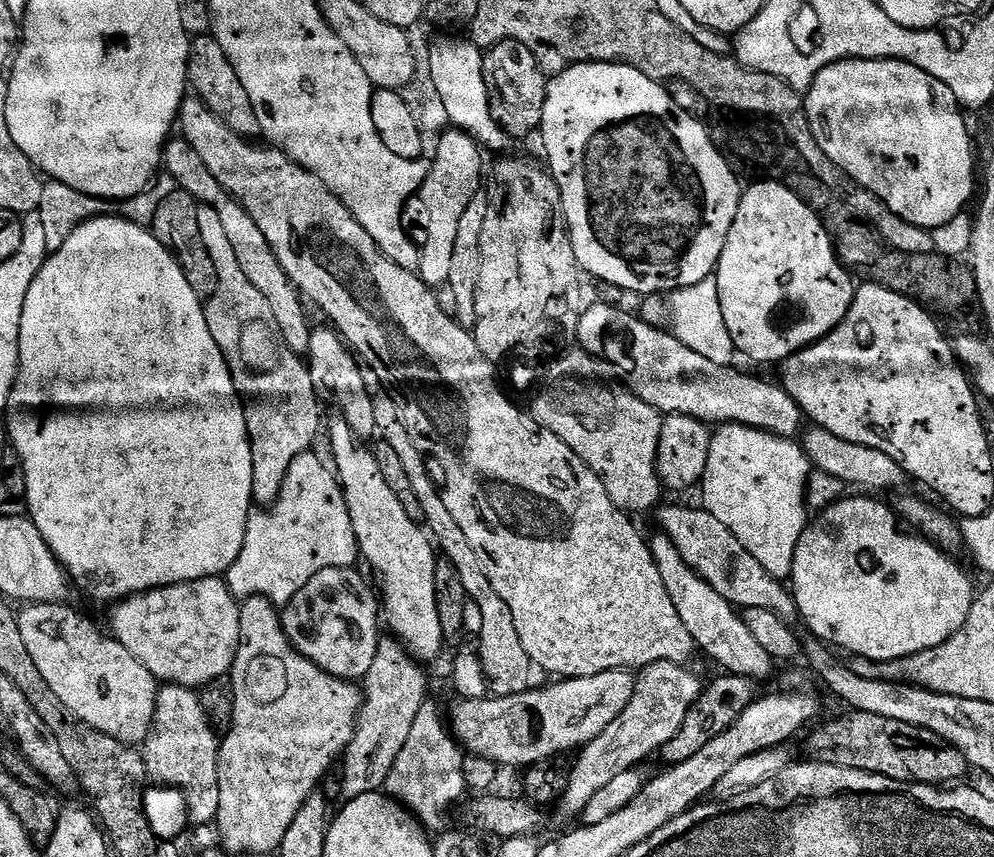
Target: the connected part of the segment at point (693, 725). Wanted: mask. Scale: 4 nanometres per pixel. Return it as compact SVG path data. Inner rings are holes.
M720 674L709 688L707 685L701 691L694 706L690 706L678 734L674 734L674 738L670 738L670 742L664 744L662 757L664 756L665 761L663 763L671 766L686 762L686 758L694 758L694 754L698 754L698 750L706 747L712 739L718 738L718 734L726 734L726 730L730 730L730 726L738 722L742 710L746 710L746 706L750 706L752 701L757 699L756 688L757 685L745 676Z

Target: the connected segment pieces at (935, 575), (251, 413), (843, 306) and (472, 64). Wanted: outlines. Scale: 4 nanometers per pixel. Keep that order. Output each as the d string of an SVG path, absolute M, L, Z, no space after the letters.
M868 494L852 495L856 496L841 498L823 509L798 538L790 591L796 599L799 619L804 619L811 635L825 645L836 650L845 648L852 656L871 660L897 660L942 646L942 642L962 630L970 614L974 599L971 578L949 553L905 530L891 503L883 504L883 499Z
M202 206L198 210L198 227L202 242L206 242L206 250L210 250L210 258L214 258L214 267L218 269L218 290L204 304L204 313L210 334L214 334L214 342L218 342L236 383L236 391L244 401L254 462L252 498L257 505L271 506L280 497L282 482L286 482L294 458L309 451L316 435L319 432L321 435L321 397L305 357L286 346L286 338L282 338L282 329L278 327L278 318L274 318L274 310L270 310L270 302L266 302L250 278L246 278L226 235L226 226L222 226L222 218L218 218L214 209Z
M774 180L749 185L743 189L734 226L714 275L722 302L722 318L726 318L726 330L734 338L737 353L760 364L779 365L795 352L817 344L842 323L856 296L857 285L848 277L849 269L840 263L823 222L789 188Z
M460 36L438 37L428 48L428 72L453 129L469 132L481 149L489 153L500 152L510 143L508 133L492 116L488 83L484 80L484 52L478 45L465 37L464 40Z

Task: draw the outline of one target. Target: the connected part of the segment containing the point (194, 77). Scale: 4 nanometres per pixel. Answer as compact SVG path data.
M205 34L205 36L195 37L192 40L188 59L188 82L191 91L203 100L213 114L222 118L222 122L226 122L226 126L230 126L230 130L249 138L261 135L258 114L254 114L250 94L246 94L246 90L238 78L238 70L234 70L230 58L222 50L222 46L218 46L215 36Z

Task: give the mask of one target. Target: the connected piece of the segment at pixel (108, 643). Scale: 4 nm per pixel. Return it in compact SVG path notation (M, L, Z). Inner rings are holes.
M67 603L34 604L19 609L20 625L22 626L22 639L26 641L26 650L30 650L30 658L34 658L38 671L46 682L50 682L50 690L58 694L69 710L74 710L82 722L86 722L94 730L106 734L123 744L133 746L143 745L152 730L152 720L156 717L156 696L158 681L126 646L122 646L111 635L99 632L86 617Z

